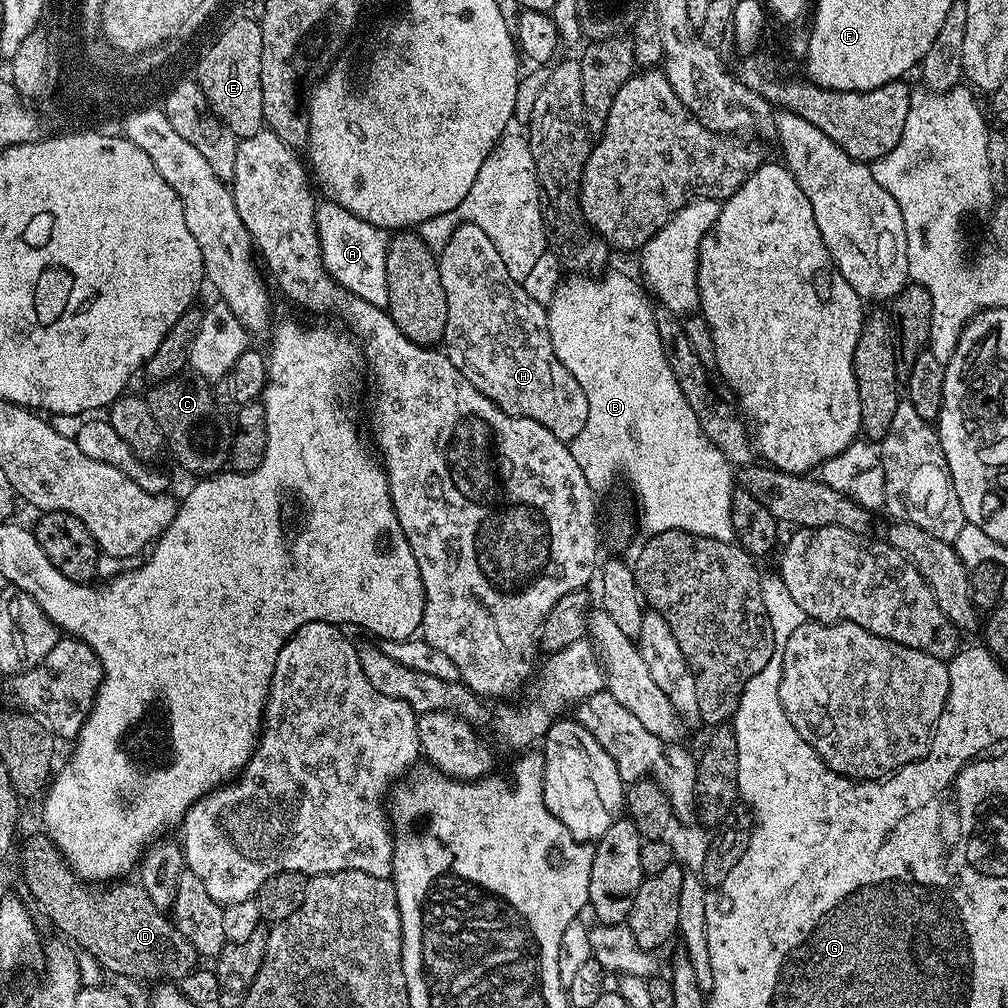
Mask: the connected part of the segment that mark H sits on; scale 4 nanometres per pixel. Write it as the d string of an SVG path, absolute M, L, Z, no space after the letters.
M464 223L458 225L451 235L450 240L446 242L445 248L438 253L438 259L440 262L442 290L446 290L446 310L448 311L442 348L450 358L450 362L454 362L454 366L458 366L462 378L466 378L466 382L470 382L470 386L474 386L474 390L478 390L483 396L490 398L490 402L497 404L506 414L530 418L534 422L546 426L546 430L550 430L550 434L554 434L554 438L569 442L578 434L582 434L582 430L586 426L586 418L588 417L586 394L582 390L582 386L578 386L578 378L574 378L574 374L570 374L570 370L566 370L566 366L562 366L558 354L554 354L554 346L550 342L550 330L548 329L547 307L538 302L534 302L534 299L526 294L526 290L523 288L522 284L515 281L514 278L510 278L510 273L506 270L501 255L499 255L498 251L494 248L494 243L490 242L490 238L476 225Z

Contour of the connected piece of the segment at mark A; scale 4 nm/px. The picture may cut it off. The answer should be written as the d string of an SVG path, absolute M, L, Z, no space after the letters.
M348 216L345 221L344 228L328 228L320 232L320 253L328 275L358 298L387 309L386 254L389 233L383 228L373 228L357 216Z

